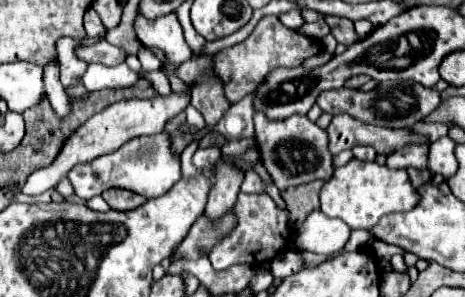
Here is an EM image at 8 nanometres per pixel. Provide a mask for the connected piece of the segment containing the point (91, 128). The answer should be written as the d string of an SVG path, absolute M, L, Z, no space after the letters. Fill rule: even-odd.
M170 94L166 98L164 96L156 96L152 100L130 98L130 100L120 100L116 104L110 104L104 112L98 112L88 122L84 122L80 128L76 128L76 132L72 132L72 136L68 136L68 140L64 142L64 148L60 150L60 156L56 156L56 160L50 166L33 172L28 178L28 186L24 186L22 192L24 194L42 194L42 192L54 188L70 172L70 168L74 168L76 164L88 162L96 156L110 154L132 138L162 132L164 124L170 118L174 118L178 112L182 112L186 108L188 100L190 100L190 96Z

